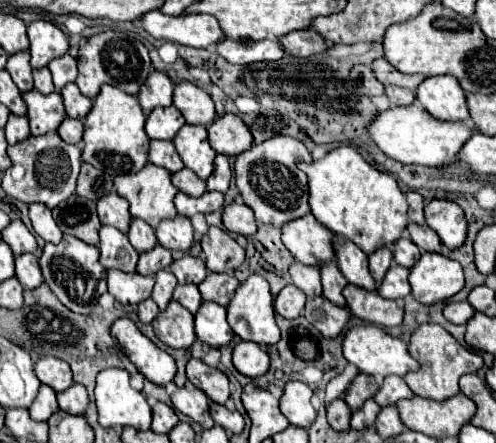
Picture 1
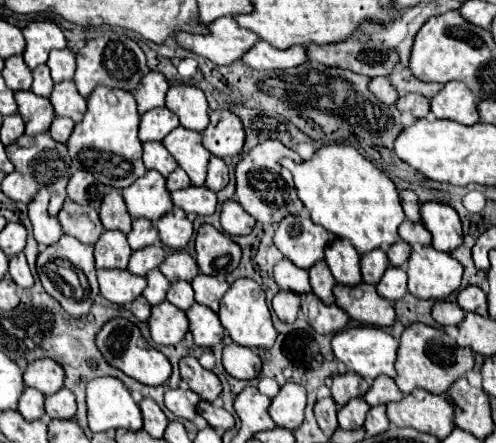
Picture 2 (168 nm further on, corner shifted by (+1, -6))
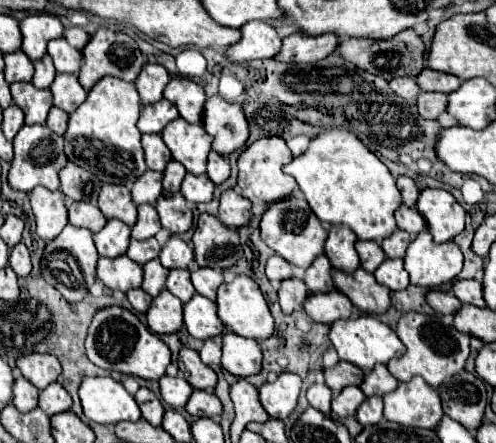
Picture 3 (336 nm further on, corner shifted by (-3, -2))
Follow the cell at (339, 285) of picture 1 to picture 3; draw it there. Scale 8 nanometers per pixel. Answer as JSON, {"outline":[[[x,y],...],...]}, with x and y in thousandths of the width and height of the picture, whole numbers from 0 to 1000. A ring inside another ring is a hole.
{"outline":[[[641,576],[613,616],[613,639],[625,661],[661,661],[673,652],[669,598],[657,576]]]}

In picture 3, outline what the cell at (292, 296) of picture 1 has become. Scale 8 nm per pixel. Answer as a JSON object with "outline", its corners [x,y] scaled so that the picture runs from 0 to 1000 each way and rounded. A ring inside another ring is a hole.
{"outline":[[[577,630],[577,634],[569,634],[569,643],[560,652],[569,702],[577,711],[593,707],[601,693],[609,693],[617,666],[621,666],[621,652],[617,652],[609,630]]]}

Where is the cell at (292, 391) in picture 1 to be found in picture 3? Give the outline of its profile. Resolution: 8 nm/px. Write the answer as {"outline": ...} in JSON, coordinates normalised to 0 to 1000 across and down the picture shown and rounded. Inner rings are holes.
{"outline":[[[573,837],[552,865],[532,865],[524,874],[524,910],[548,946],[581,946],[581,937],[601,914],[601,892],[609,883],[609,856],[593,842]]]}

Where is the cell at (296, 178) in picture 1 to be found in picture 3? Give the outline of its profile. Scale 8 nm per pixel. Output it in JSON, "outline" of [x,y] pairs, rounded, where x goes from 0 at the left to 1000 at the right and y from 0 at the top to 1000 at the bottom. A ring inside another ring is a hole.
{"outline":[[[569,309],[520,314],[480,359],[484,436],[496,449],[504,449],[512,463],[524,463],[524,467],[540,467],[548,458],[560,458],[565,449],[577,449],[581,440],[605,440],[605,422],[597,422],[597,409],[569,386],[569,372],[589,359],[593,359],[593,350],[585,345],[585,336]]]}

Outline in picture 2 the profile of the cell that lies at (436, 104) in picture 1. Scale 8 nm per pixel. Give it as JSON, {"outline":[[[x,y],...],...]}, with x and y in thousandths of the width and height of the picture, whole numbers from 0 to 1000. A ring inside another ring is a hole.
{"outline":[[[927,183],[899,187],[895,201],[871,223],[867,251],[879,269],[907,269],[931,282],[960,282],[968,273],[964,223]]]}

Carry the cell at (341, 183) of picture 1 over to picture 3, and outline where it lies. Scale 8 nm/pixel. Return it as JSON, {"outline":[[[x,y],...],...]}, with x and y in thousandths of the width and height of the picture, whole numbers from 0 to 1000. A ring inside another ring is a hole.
{"outline":[[[653,291],[641,300],[637,314],[629,314],[625,332],[597,359],[589,359],[581,372],[573,372],[573,391],[589,395],[597,413],[605,418],[629,481],[649,499],[665,508],[698,508],[706,512],[722,540],[730,544],[758,544],[770,549],[782,530],[798,521],[794,476],[810,463],[810,440],[798,422],[794,400],[786,395],[782,377],[738,336],[738,327],[710,305],[702,291]]]}

